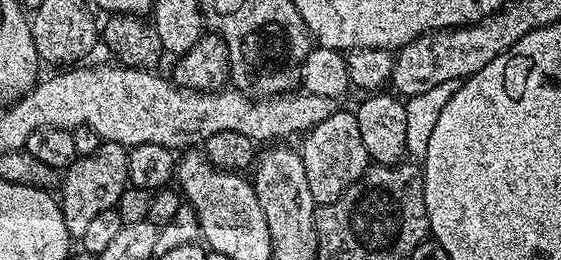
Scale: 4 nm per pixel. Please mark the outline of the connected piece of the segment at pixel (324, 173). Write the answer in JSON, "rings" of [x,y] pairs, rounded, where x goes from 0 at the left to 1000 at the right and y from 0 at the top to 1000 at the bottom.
{"rings":[[[599,423],[579,454],[579,469],[565,469],[538,527],[537,596],[544,623],[544,688],[551,700],[551,735],[558,746],[563,788],[601,777],[643,688],[658,642],[658,604],[651,577],[651,542],[643,531],[643,500],[636,488],[631,427]]]}

